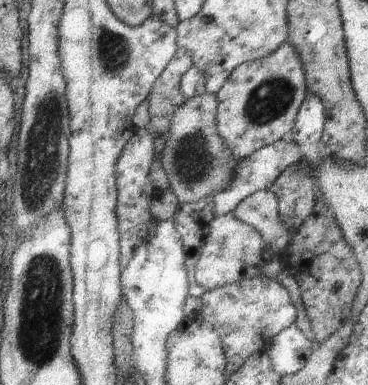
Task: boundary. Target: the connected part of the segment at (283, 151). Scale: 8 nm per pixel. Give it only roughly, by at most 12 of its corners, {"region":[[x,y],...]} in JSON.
{"region":[[285,138],[240,160],[233,183],[215,195],[216,215],[270,189],[299,163],[301,147]]}

